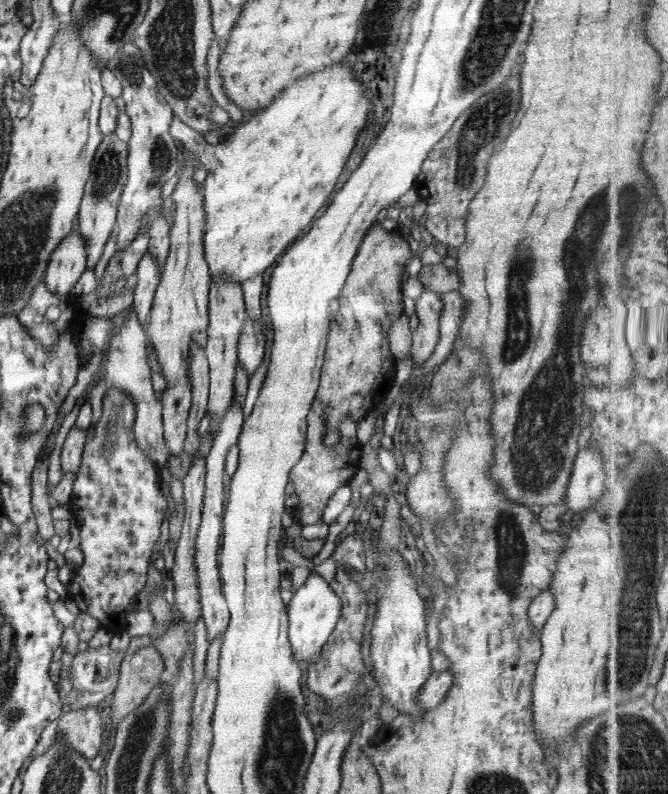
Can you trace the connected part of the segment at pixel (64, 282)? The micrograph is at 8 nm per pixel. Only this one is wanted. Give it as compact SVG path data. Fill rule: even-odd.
M77 227L72 228L72 232L66 234L50 254L45 271L46 286L58 297L69 296L86 270L86 261L88 261L88 242Z

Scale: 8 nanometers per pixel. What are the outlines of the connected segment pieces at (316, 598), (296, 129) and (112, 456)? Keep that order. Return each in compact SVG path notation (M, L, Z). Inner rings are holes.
M281 536L281 540L279 540L282 547L280 557L284 561L292 563L294 567L306 567L309 568L311 572L306 583L300 588L293 590L292 598L286 605L289 620L289 642L290 646L292 646L292 652L294 652L294 659L298 663L303 662L307 665L318 657L324 644L328 642L332 631L336 628L336 623L338 623L340 613L342 613L342 600L338 598L338 594L330 588L327 574L315 573L315 564L298 551L295 551L293 547L287 547L284 544L285 539L286 536L284 538Z
M334 64L332 68L326 68L318 74L310 74L306 78L300 78L296 80L294 84L290 84L280 98L276 98L268 108L262 108L258 110L257 114L254 114L247 122L242 122L240 127L235 130L225 140L213 146L209 144L204 137L200 136L198 131L190 128L187 124L184 124L180 118L174 116L172 122L170 122L170 134L178 141L182 148L192 150L198 158L200 158L200 165L208 170L208 175L202 184L203 196L204 196L204 210L206 210L206 225L204 225L204 234L202 240L204 240L204 254L206 256L206 262L208 262L208 268L210 268L211 278L226 278L228 282L244 282L258 274L262 274L268 267L274 264L278 256L282 256L285 250L296 241L301 234L309 229L309 226L314 222L312 218L316 216L316 212L321 206L326 204L328 196L332 192L342 169L350 156L352 149L354 148L359 133L367 123L369 114L373 112L374 105L368 101L368 97L364 94L364 88L362 84L352 76L358 72L350 72L348 68L344 68L342 64Z
M107 387L106 395L103 396L102 414L96 422L91 423L89 430L85 436L85 446L83 450L82 462L80 468L78 468L77 477L73 483L72 495L69 500L69 507L73 518L76 518L80 522L80 550L84 554L84 563L80 566L80 569L76 570L76 574L73 576L71 583L66 585L67 594L71 596L72 602L76 602L76 606L79 608L80 613L88 614L98 620L99 626L104 630L110 630L112 634L117 634L126 631L127 620L126 616L130 612L136 609L137 594L144 588L146 582L148 582L148 566L150 565L150 556L152 554L154 544L160 538L160 526L162 526L162 520L164 520L164 514L168 510L168 503L160 492L160 483L158 478L158 466L138 449L135 442L134 420L136 420L136 401L130 397L130 393L126 393L124 389L118 387Z

